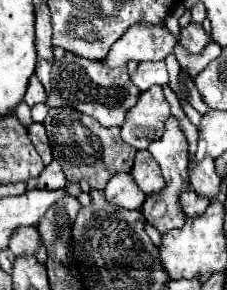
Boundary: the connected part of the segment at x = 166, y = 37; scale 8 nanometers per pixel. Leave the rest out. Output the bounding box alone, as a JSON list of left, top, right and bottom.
[104,26,176,68]

